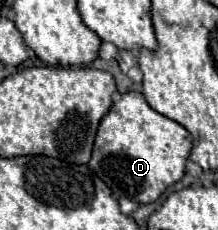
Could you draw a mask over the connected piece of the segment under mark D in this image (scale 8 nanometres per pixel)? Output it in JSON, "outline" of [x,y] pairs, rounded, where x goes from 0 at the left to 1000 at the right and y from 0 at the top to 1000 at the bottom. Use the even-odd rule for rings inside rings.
{"outline":[[[573,400],[555,409],[518,461],[500,470],[491,504],[463,522],[445,591],[436,591],[436,635],[427,635],[427,678],[408,696],[408,730],[509,817],[518,852],[546,861],[601,861],[638,887],[693,887],[711,878],[784,800],[839,774],[849,757],[849,713],[867,687],[885,635],[876,583],[812,539],[803,522],[775,522],[711,487],[638,400]]]}

